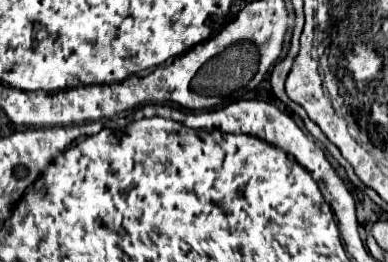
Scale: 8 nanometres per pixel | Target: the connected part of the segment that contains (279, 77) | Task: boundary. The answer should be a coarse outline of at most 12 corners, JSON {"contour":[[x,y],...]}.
{"contour":[[295,19],[289,51],[271,73],[271,87],[293,113],[307,115],[285,93],[285,77],[299,51],[303,19]]}

